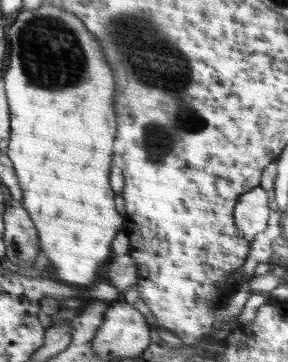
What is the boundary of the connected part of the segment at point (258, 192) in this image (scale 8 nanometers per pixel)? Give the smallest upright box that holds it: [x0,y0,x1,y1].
[234,186,268,244]

